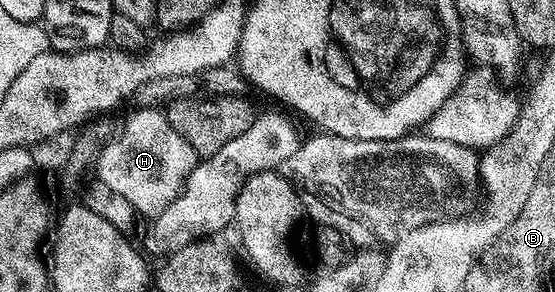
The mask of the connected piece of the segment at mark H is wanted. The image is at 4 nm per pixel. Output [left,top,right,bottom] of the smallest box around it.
[94,106,198,217]

